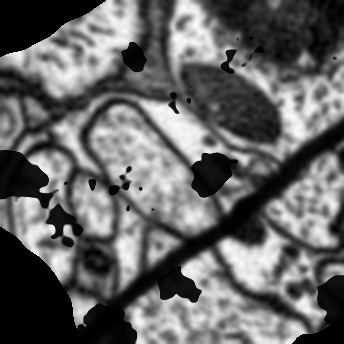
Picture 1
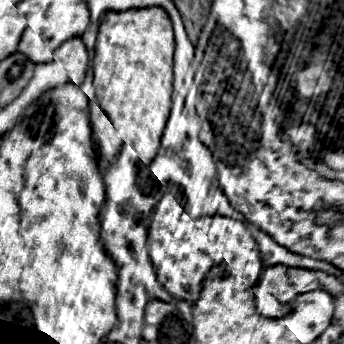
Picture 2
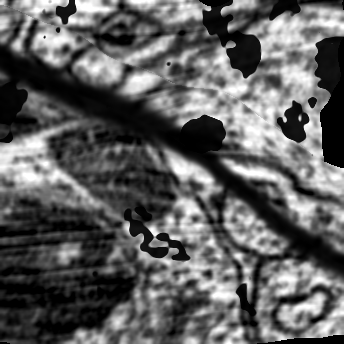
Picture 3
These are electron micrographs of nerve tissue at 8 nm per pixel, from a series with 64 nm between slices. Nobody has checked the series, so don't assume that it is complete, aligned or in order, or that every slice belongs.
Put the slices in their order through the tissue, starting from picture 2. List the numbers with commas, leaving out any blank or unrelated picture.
2, 3, 1

